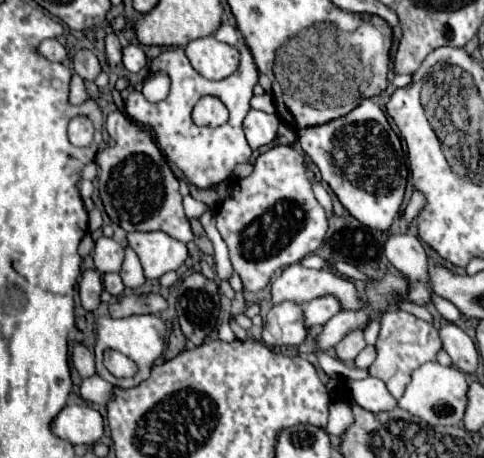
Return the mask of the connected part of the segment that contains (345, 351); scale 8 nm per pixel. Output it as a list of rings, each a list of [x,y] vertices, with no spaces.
[[[357,329],[357,331],[353,331],[351,335],[343,337],[343,341],[335,347],[335,353],[337,353],[337,357],[341,357],[341,359],[355,359],[365,345],[367,345],[367,343],[365,343],[363,331]]]

